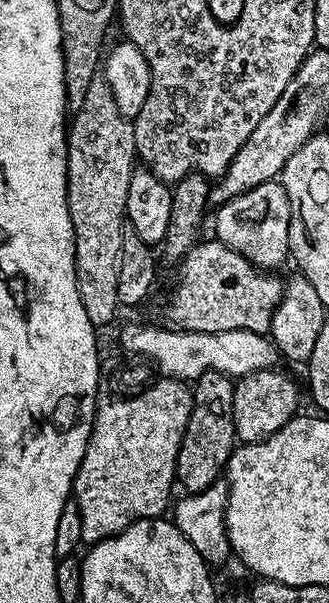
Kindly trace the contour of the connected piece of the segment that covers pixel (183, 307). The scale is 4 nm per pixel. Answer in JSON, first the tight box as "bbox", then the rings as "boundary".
{"bbox":[167,240,285,334],"boundary":[[[200,240],[198,244],[190,252],[182,258],[177,264],[179,275],[175,278],[175,287],[171,290],[171,295],[167,298],[167,318],[172,327],[177,330],[196,330],[197,332],[205,332],[212,334],[213,332],[233,332],[234,330],[248,330],[249,332],[257,332],[258,334],[267,334],[271,328],[271,321],[273,320],[273,312],[279,306],[279,297],[283,295],[283,287],[285,285],[284,279],[278,278],[278,273],[275,272],[261,272],[259,267],[254,266],[249,260],[245,260],[245,256],[241,256],[237,252],[233,252],[233,248],[229,248],[224,242],[218,240]]]}

